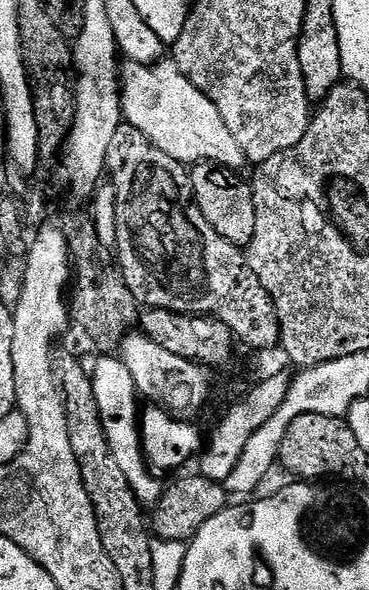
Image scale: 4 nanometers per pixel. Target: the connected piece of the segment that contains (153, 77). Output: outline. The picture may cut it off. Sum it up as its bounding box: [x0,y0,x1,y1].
[121,59,246,169]

